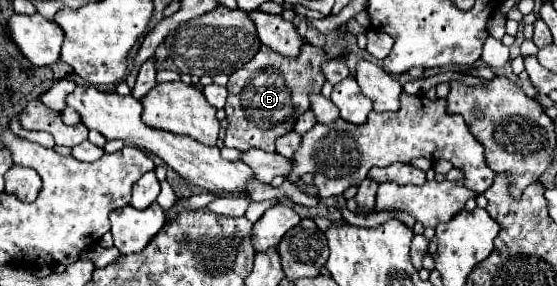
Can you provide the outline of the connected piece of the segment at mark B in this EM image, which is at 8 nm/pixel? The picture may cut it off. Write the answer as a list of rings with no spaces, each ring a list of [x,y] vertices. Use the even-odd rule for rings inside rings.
[[[305,44],[301,56],[295,60],[285,58],[275,50],[269,50],[267,46],[261,46],[251,62],[229,76],[229,96],[225,104],[229,126],[225,146],[237,148],[241,152],[251,148],[275,152],[275,140],[283,134],[289,134],[297,118],[311,108],[309,94],[321,92],[321,86],[325,82],[321,74],[323,62],[327,62],[325,52],[311,44]]]

